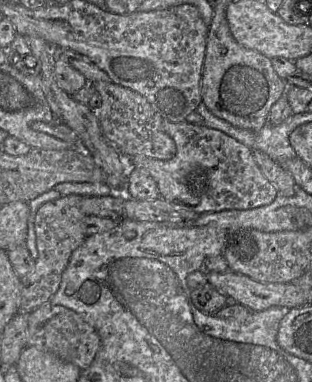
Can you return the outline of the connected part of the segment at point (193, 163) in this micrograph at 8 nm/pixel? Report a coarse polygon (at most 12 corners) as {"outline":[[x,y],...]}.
{"outline":[[164,121],[172,159],[128,157],[165,201],[204,214],[279,195],[252,150]]}

